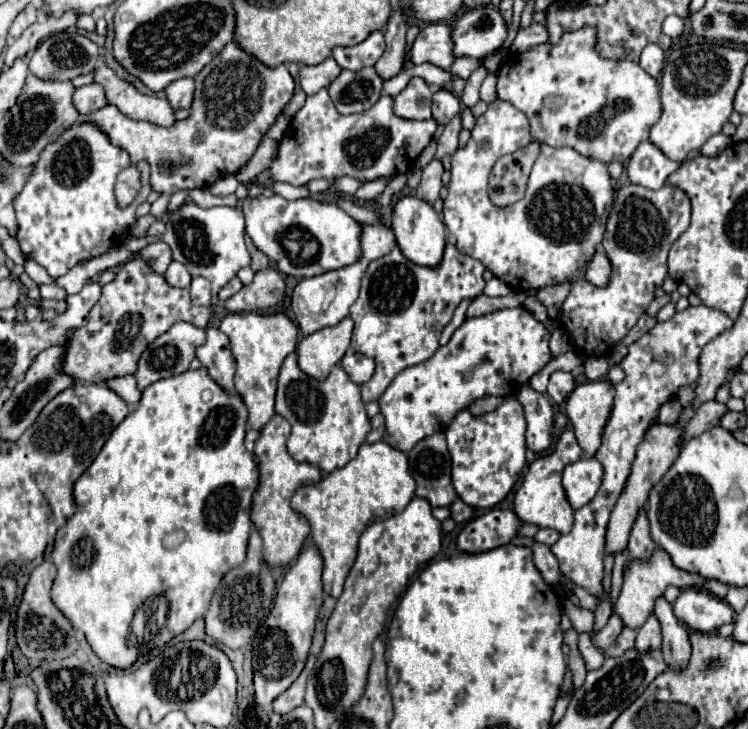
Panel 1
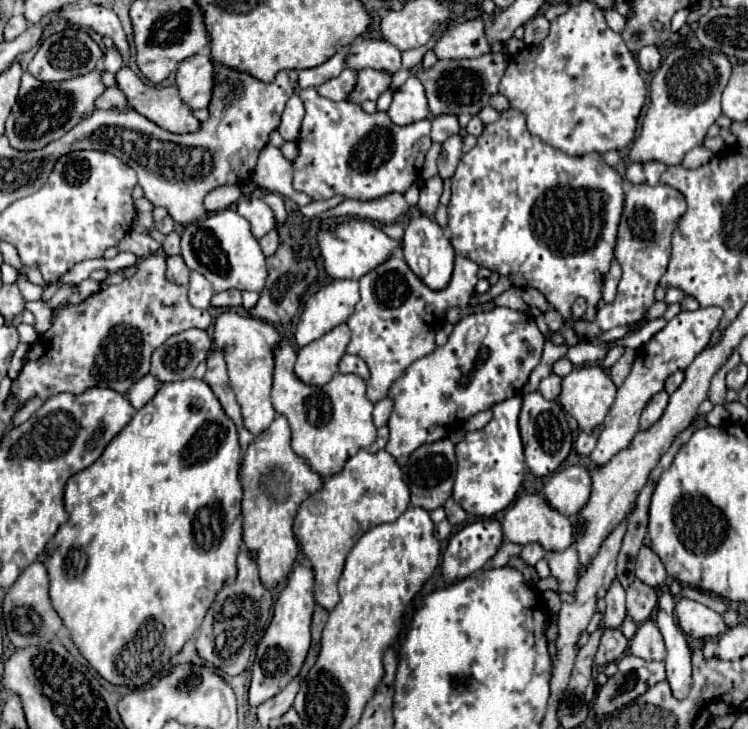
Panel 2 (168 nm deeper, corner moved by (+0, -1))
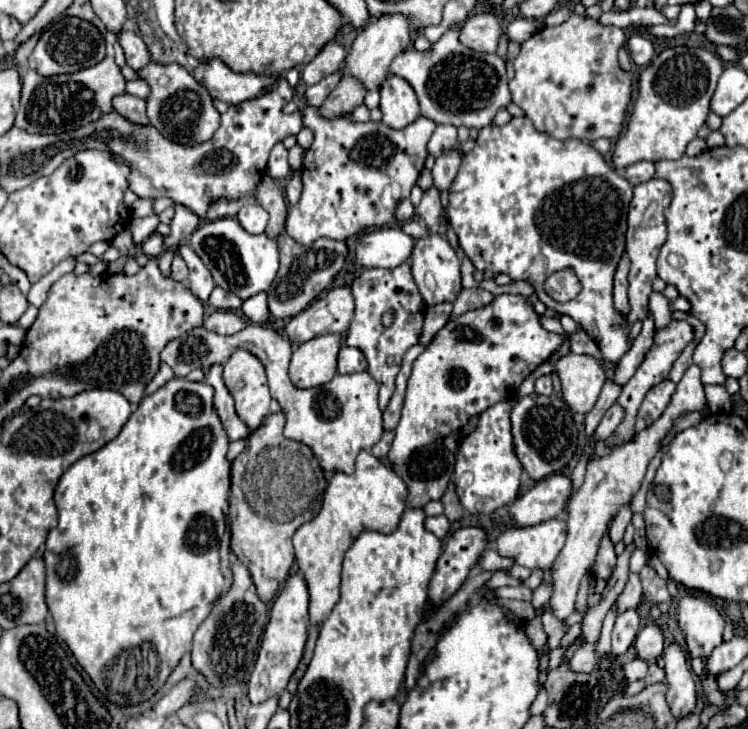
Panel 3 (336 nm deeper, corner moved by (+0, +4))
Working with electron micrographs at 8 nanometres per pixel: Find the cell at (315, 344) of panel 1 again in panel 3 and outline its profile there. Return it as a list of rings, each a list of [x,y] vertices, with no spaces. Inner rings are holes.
[[[327,334],[311,338],[293,350],[289,378],[295,388],[313,388],[327,384],[337,372],[337,352],[341,336]]]

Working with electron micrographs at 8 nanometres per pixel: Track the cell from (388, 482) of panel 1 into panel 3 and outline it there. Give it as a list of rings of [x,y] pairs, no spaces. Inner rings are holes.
[[[367,450],[359,452],[353,474],[337,472],[329,480],[321,512],[311,522],[303,524],[293,536],[295,560],[309,590],[309,622],[313,626],[321,626],[331,614],[333,606],[339,602],[341,562],[353,540],[365,530],[391,534],[399,526],[401,514],[405,510],[405,498],[407,486],[403,480],[399,480],[395,470],[381,464]]]

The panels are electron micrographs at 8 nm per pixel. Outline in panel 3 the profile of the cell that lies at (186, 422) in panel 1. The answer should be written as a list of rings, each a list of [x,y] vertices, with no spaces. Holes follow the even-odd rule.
[[[173,378],[155,394],[143,398],[137,410],[129,416],[121,432],[107,442],[97,452],[91,452],[77,460],[59,480],[55,488],[55,506],[59,510],[59,524],[47,536],[47,548],[43,554],[45,560],[45,600],[47,608],[53,616],[57,634],[69,646],[71,654],[79,662],[79,666],[89,674],[95,688],[107,696],[109,702],[117,706],[137,706],[149,700],[169,678],[173,668],[179,664],[183,654],[191,650],[191,638],[199,624],[209,616],[215,600],[219,600],[230,589],[233,578],[230,568],[230,530],[225,532],[225,506],[229,498],[231,484],[231,464],[225,454],[229,448],[227,436],[223,436],[223,426],[219,424],[219,416],[215,416],[213,408],[213,388],[205,382],[189,382],[185,378]]]

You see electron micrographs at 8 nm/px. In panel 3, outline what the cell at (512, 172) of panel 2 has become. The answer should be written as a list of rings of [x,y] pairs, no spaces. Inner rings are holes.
[[[525,116],[525,118],[513,118],[509,124],[505,126],[487,126],[479,132],[479,138],[475,142],[475,148],[463,156],[463,162],[461,162],[461,168],[459,168],[459,174],[455,178],[455,182],[451,184],[449,188],[449,222],[451,222],[451,228],[457,232],[459,236],[459,246],[463,248],[463,252],[471,258],[473,266],[477,270],[491,270],[493,274],[509,274],[513,280],[525,280],[529,282],[539,300],[547,306],[547,308],[553,308],[561,314],[567,314],[571,316],[591,338],[595,344],[599,344],[599,352],[603,356],[605,362],[617,366],[617,362],[623,358],[623,354],[629,352],[631,348],[631,324],[627,322],[627,318],[615,310],[613,306],[613,276],[615,276],[615,270],[617,270],[617,264],[625,252],[625,232],[627,232],[627,212],[629,212],[629,204],[631,204],[631,198],[633,198],[633,186],[623,178],[619,176],[607,162],[605,158],[587,142],[581,142],[577,138],[569,138],[569,140],[557,140],[557,138],[551,138],[539,130],[535,130],[533,122]],[[563,268],[575,268],[577,272],[577,278],[581,282],[581,292],[569,300],[569,302],[555,302],[553,298],[549,298],[543,290],[543,282],[547,280],[547,276],[551,276],[553,272],[559,272]]]

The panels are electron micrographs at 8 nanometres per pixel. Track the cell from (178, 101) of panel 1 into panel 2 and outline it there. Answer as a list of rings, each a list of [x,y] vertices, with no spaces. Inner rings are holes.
[[[203,53],[189,57],[177,67],[175,87],[183,103],[191,109],[205,109],[207,101],[211,99],[213,89],[213,69],[211,59]]]

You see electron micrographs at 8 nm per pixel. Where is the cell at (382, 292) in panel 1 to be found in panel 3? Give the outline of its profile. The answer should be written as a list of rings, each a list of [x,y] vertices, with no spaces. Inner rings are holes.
[[[401,264],[399,268],[393,270],[369,268],[359,278],[355,278],[351,290],[355,298],[355,318],[351,322],[351,332],[345,342],[347,346],[355,346],[365,354],[369,364],[367,372],[379,384],[379,408],[385,410],[395,392],[395,376],[399,374],[403,354],[419,340],[423,328],[425,304],[423,298],[419,296],[409,264]],[[387,308],[395,310],[395,322],[389,328],[381,324],[381,314]]]

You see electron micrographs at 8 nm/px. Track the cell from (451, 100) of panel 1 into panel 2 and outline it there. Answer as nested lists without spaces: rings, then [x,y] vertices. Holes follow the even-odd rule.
[[[435,115],[431,119],[431,139],[443,143],[451,133],[459,133],[459,121],[455,115]]]

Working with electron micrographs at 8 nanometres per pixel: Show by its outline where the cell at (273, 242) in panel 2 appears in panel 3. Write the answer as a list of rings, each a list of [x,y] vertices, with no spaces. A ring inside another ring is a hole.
[[[263,176],[259,188],[257,188],[257,202],[269,212],[269,224],[265,234],[271,238],[277,238],[285,230],[285,218],[287,218],[287,204],[285,196],[275,184],[271,176]]]

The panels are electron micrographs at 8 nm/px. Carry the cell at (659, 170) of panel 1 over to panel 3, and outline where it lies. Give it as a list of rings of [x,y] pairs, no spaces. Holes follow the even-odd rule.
[[[637,162],[637,164],[629,166],[623,176],[625,176],[633,186],[637,186],[637,184],[641,184],[641,182],[651,180],[653,174],[655,174],[655,164],[653,164],[653,162]]]

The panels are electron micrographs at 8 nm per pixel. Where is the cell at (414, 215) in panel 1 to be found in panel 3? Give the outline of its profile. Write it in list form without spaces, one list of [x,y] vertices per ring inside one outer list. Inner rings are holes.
[[[429,234],[427,238],[417,240],[413,256],[411,256],[411,270],[413,278],[419,286],[419,292],[423,296],[423,302],[427,306],[435,306],[441,302],[455,302],[455,298],[461,292],[461,262],[455,254],[455,250],[449,246],[447,238],[441,234]]]

